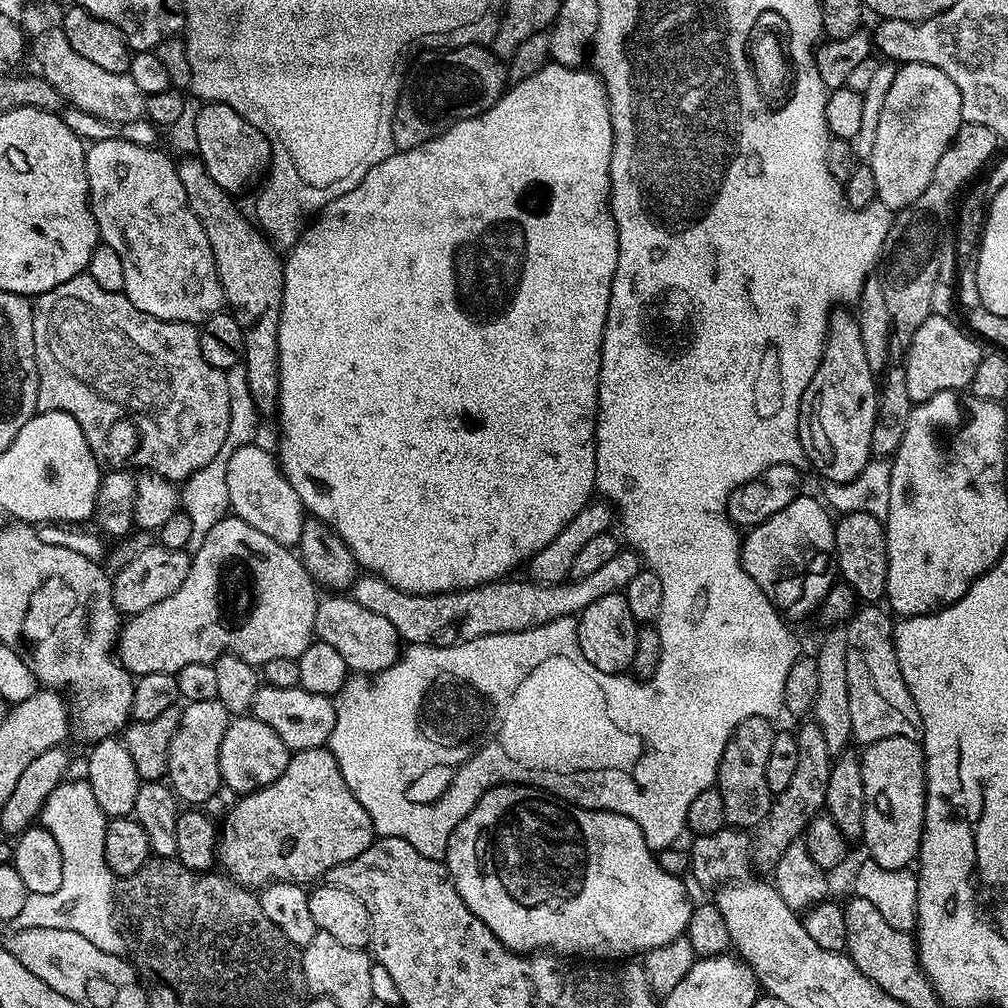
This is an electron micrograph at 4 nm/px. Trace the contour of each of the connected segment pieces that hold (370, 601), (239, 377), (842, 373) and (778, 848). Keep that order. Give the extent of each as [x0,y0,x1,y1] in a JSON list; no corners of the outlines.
[[350,550,642,648],[178,363,262,553],[798,310,878,483],[752,722,833,869]]

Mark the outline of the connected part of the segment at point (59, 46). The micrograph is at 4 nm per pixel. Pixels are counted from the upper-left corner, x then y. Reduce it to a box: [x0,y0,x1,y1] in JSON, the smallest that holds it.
[30,26,144,125]

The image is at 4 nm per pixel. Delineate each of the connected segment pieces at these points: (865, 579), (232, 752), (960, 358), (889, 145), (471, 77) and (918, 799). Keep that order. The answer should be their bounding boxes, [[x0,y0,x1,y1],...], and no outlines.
[[834,513,888,606],[218,714,290,794],[902,316,982,405],[870,64,963,210],[392,44,506,152],[860,738,926,870]]

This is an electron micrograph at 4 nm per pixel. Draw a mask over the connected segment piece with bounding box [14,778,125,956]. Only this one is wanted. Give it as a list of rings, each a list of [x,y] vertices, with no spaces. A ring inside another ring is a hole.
[[[69,779],[60,783],[57,788],[49,794],[44,802],[44,807],[38,817],[39,823],[46,831],[54,836],[62,852],[62,884],[52,894],[32,894],[26,898],[22,911],[14,922],[16,928],[22,930],[34,930],[45,928],[46,930],[74,930],[74,934],[82,934],[89,942],[94,942],[98,950],[106,950],[115,956],[124,956],[124,939],[116,928],[116,921],[112,919],[112,902],[114,899],[114,877],[110,866],[106,866],[106,826],[109,817],[98,804],[98,799],[92,793],[87,779]]]

